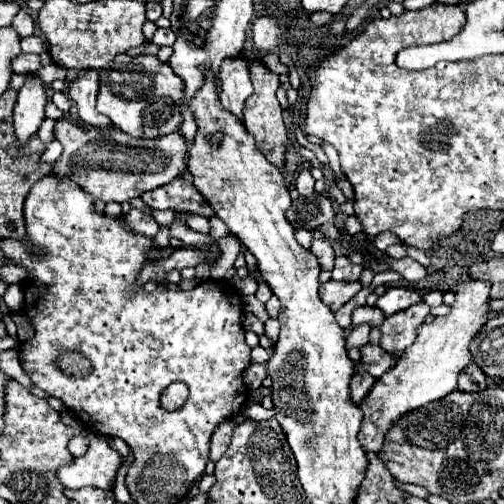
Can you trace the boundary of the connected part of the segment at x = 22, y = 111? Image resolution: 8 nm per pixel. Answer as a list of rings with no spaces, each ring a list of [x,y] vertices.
[[[37,79],[27,81],[19,89],[19,97],[13,109],[13,129],[21,145],[25,145],[31,137],[37,135],[43,119],[45,119],[45,85]]]

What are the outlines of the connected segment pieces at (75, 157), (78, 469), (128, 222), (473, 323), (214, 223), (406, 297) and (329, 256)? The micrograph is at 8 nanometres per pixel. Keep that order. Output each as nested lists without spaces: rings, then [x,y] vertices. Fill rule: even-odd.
[[[55,121],[55,139],[63,145],[63,155],[53,165],[55,179],[67,179],[79,185],[95,201],[123,203],[145,191],[171,183],[183,169],[185,141],[179,133],[161,139],[135,139],[119,129],[83,129],[69,121]]]
[[[91,433],[89,449],[83,457],[77,457],[71,465],[61,467],[57,471],[59,481],[67,489],[81,489],[81,487],[97,487],[103,491],[113,491],[117,471],[123,463],[119,451],[111,449],[105,443],[101,433]]]
[[[131,209],[127,215],[123,215],[123,223],[127,229],[131,229],[133,233],[139,233],[143,237],[153,237],[159,231],[159,225],[155,223],[155,219],[137,209]]]
[[[463,281],[457,289],[457,299],[449,315],[437,317],[433,323],[423,323],[407,353],[403,353],[397,363],[383,373],[371,387],[371,393],[359,403],[363,411],[363,427],[359,431],[359,443],[365,451],[379,451],[383,447],[385,435],[407,413],[439,401],[457,389],[457,375],[471,363],[469,341],[485,325],[485,315],[489,311],[489,289],[487,281]]]
[[[213,216],[209,219],[210,222],[210,230],[211,236],[214,239],[220,239],[226,237],[229,234],[229,230],[227,229],[225,223],[221,221],[217,216]]]
[[[389,287],[379,299],[377,299],[377,307],[381,311],[385,311],[387,315],[393,315],[397,311],[403,311],[407,307],[411,307],[413,303],[421,301],[421,295],[415,289],[409,287]]]
[[[313,239],[313,243],[311,243],[311,251],[315,253],[315,257],[317,257],[321,269],[327,269],[327,271],[333,269],[335,251],[333,251],[333,247],[331,247],[327,241],[323,241],[323,239]]]

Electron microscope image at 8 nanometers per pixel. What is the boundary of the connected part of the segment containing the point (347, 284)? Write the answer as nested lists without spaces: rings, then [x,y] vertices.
[[[331,279],[319,287],[319,295],[331,307],[331,311],[337,311],[355,293],[359,293],[359,289],[361,289],[359,281],[335,281],[335,279]]]

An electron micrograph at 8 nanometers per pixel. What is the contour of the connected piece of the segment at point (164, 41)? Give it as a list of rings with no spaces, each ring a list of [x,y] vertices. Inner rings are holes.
[[[158,28],[153,35],[152,43],[158,46],[172,46],[177,35],[170,28]]]

